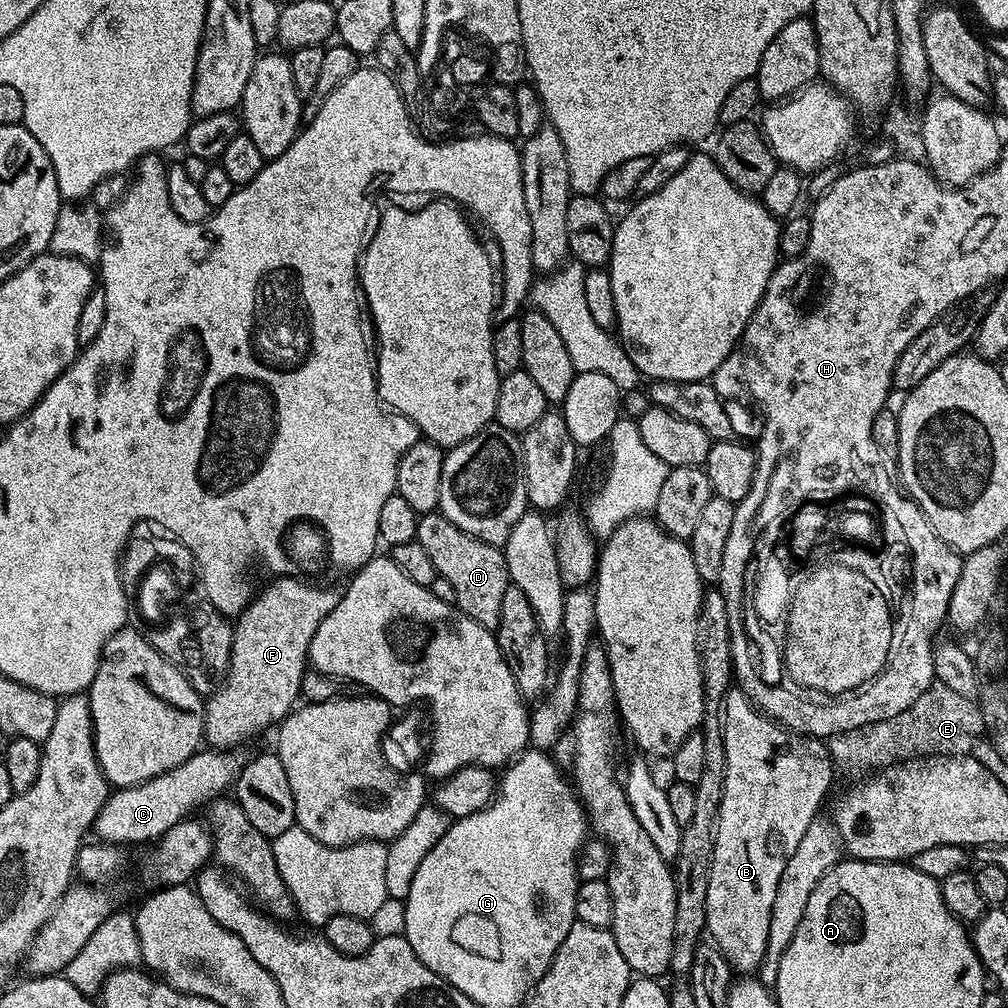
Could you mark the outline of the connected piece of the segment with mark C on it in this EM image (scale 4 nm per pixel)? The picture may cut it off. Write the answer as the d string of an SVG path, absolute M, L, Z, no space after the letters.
M201 750L193 754L190 759L182 766L178 766L174 770L170 770L166 774L162 774L158 778L152 778L147 780L146 782L142 782L141 784L135 784L134 786L130 786L129 788L117 788L115 791L109 795L108 801L102 806L102 810L98 815L96 815L96 822L94 825L94 832L97 832L99 839L106 844L114 844L117 846L125 846L124 844L145 844L145 846L151 845L153 842L160 839L160 837L166 834L166 830L170 830L174 826L178 826L182 823L182 821L189 819L193 815L192 812L195 808L200 808L205 804L205 806L211 805L213 801L217 798L223 797L225 795L224 792L233 787L234 781L237 776L240 774L240 769L244 767L246 760L245 757L240 757L241 753L236 750Z

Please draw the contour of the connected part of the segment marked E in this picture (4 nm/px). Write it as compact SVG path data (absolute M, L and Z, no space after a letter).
M933 682L926 690L926 694L922 694L922 698L914 702L914 706L902 710L902 714L886 718L882 722L846 730L842 734L834 734L828 737L826 743L828 757L839 771L841 768L844 772L856 772L859 768L880 770L901 760L917 760L919 756L967 756L984 735L983 715L980 713L979 703L971 696L963 696L939 682Z

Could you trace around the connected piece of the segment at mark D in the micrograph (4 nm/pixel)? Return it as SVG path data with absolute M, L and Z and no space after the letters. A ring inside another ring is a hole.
M439 511L421 515L416 521L416 540L434 562L437 576L447 578L454 585L455 607L459 608L483 628L496 629L502 618L502 594L510 586L508 567L503 551L495 544L487 544L454 526Z

